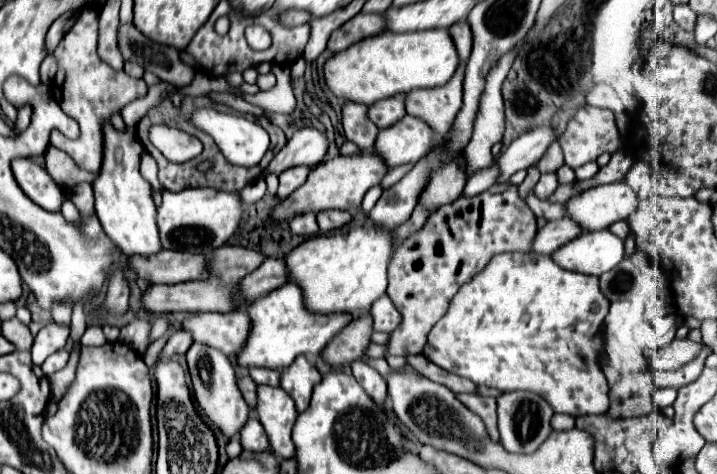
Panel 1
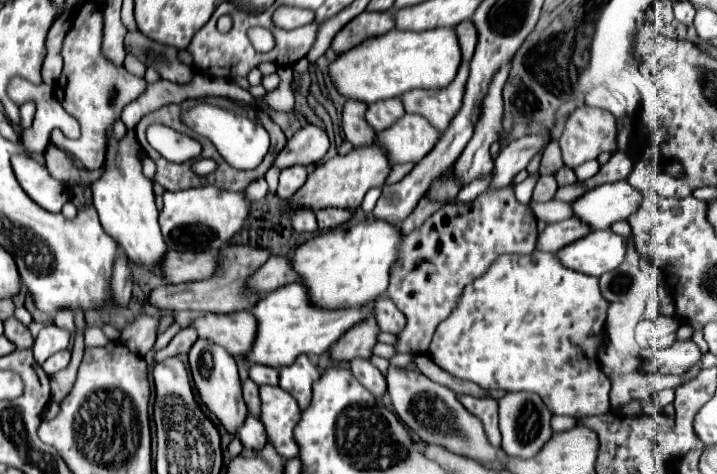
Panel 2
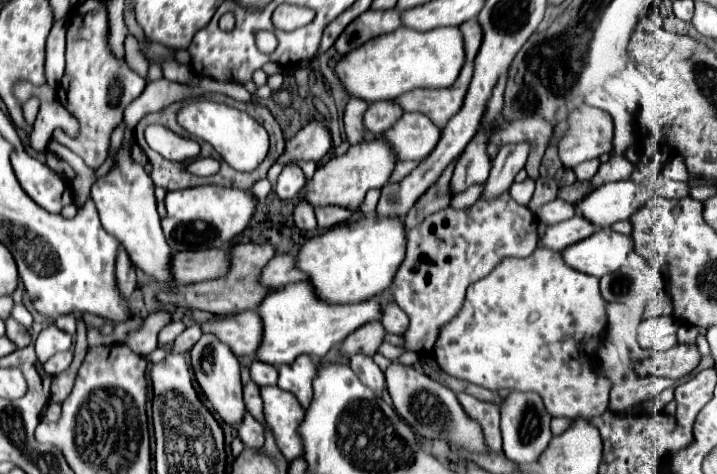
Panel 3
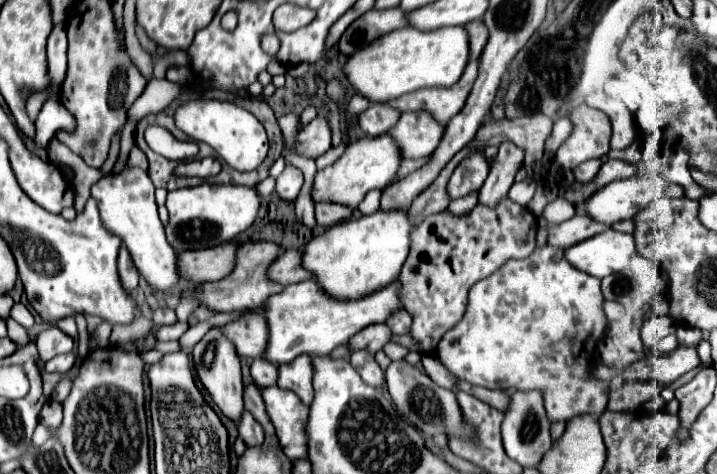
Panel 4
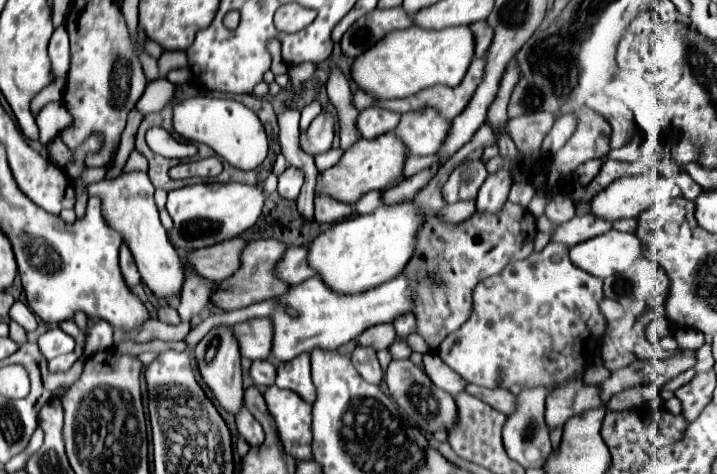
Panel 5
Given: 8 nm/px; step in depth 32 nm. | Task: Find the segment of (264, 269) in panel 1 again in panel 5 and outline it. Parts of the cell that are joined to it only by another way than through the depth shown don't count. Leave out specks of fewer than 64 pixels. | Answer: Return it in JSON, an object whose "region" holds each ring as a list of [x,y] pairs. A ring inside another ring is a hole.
{"region":[[[290,246],[280,266],[276,266],[276,270],[278,270],[278,276],[284,282],[290,282],[292,286],[316,274],[316,270],[308,264],[308,246]]]}

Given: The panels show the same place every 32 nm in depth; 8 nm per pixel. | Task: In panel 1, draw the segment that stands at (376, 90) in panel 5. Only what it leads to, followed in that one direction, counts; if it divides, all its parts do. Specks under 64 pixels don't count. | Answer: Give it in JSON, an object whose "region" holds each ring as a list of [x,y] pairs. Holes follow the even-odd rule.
{"region":[[[448,28],[422,30],[422,32],[382,32],[380,36],[362,40],[360,44],[354,44],[352,48],[338,52],[334,58],[330,58],[324,66],[324,78],[336,96],[370,106],[378,100],[396,96],[400,92],[410,92],[414,88],[444,86],[454,76],[456,68],[458,68],[458,52]]]}

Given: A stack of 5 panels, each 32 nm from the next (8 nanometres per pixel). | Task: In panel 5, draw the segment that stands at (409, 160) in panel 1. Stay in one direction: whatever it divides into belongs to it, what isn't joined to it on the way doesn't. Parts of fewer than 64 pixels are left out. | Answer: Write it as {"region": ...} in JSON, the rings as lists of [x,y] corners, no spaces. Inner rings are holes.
{"region":[[[424,108],[402,114],[396,136],[406,144],[410,156],[436,154],[450,132],[450,120],[436,108]]]}

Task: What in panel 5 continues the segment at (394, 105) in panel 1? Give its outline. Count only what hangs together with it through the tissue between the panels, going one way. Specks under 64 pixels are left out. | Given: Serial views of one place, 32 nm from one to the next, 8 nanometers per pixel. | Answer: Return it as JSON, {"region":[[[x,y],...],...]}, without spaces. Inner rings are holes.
{"region":[[[370,106],[370,108],[360,112],[360,116],[358,116],[358,130],[360,130],[362,138],[372,140],[376,136],[382,136],[386,132],[396,130],[398,122],[400,122],[400,114],[388,112],[388,110],[380,110],[376,106]]]}

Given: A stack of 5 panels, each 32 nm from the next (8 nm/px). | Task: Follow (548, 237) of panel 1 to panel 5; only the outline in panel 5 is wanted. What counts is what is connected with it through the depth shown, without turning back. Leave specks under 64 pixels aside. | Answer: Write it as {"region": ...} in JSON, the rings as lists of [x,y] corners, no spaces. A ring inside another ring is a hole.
{"region":[[[584,212],[584,214],[576,214],[570,222],[556,226],[556,234],[552,234],[552,240],[574,246],[580,244],[582,240],[590,240],[592,236],[606,234],[608,230],[612,230],[610,220],[600,220],[592,212]]]}

